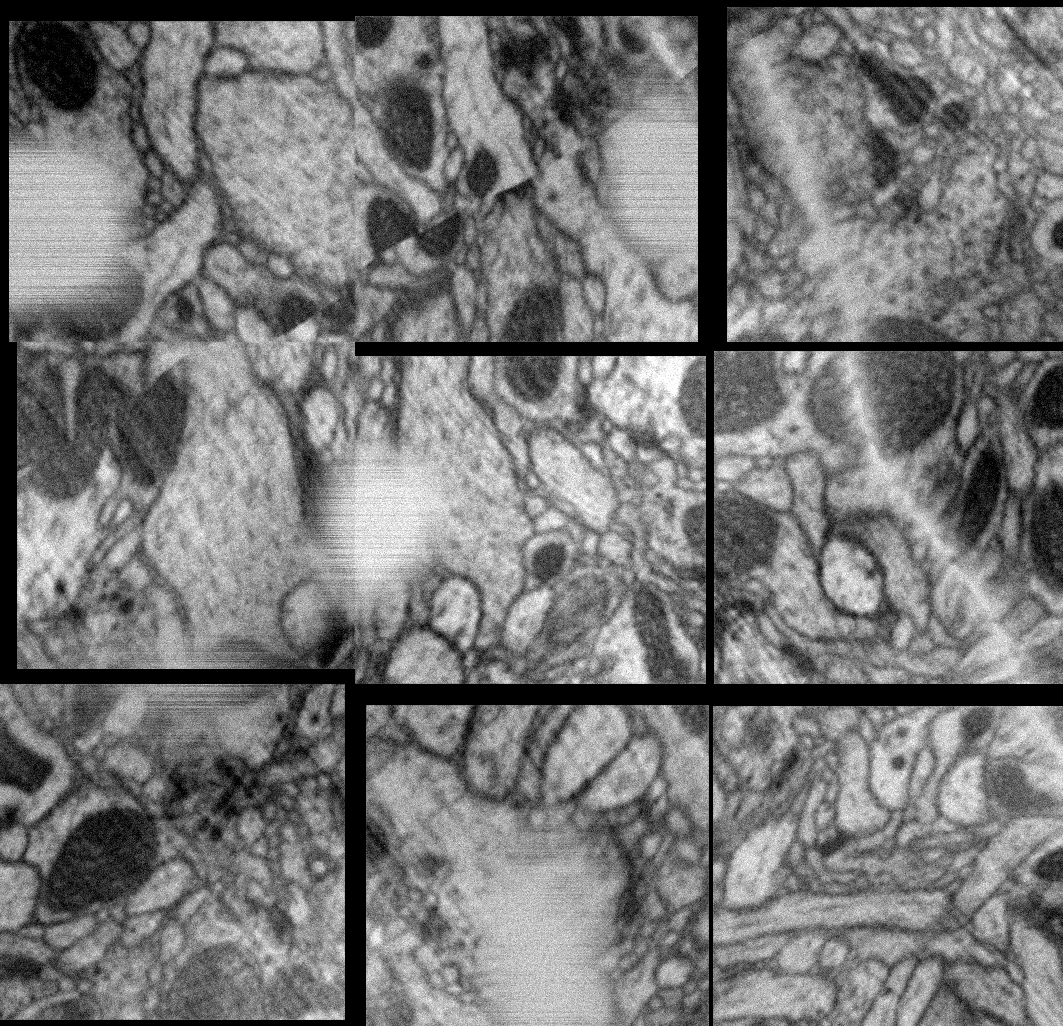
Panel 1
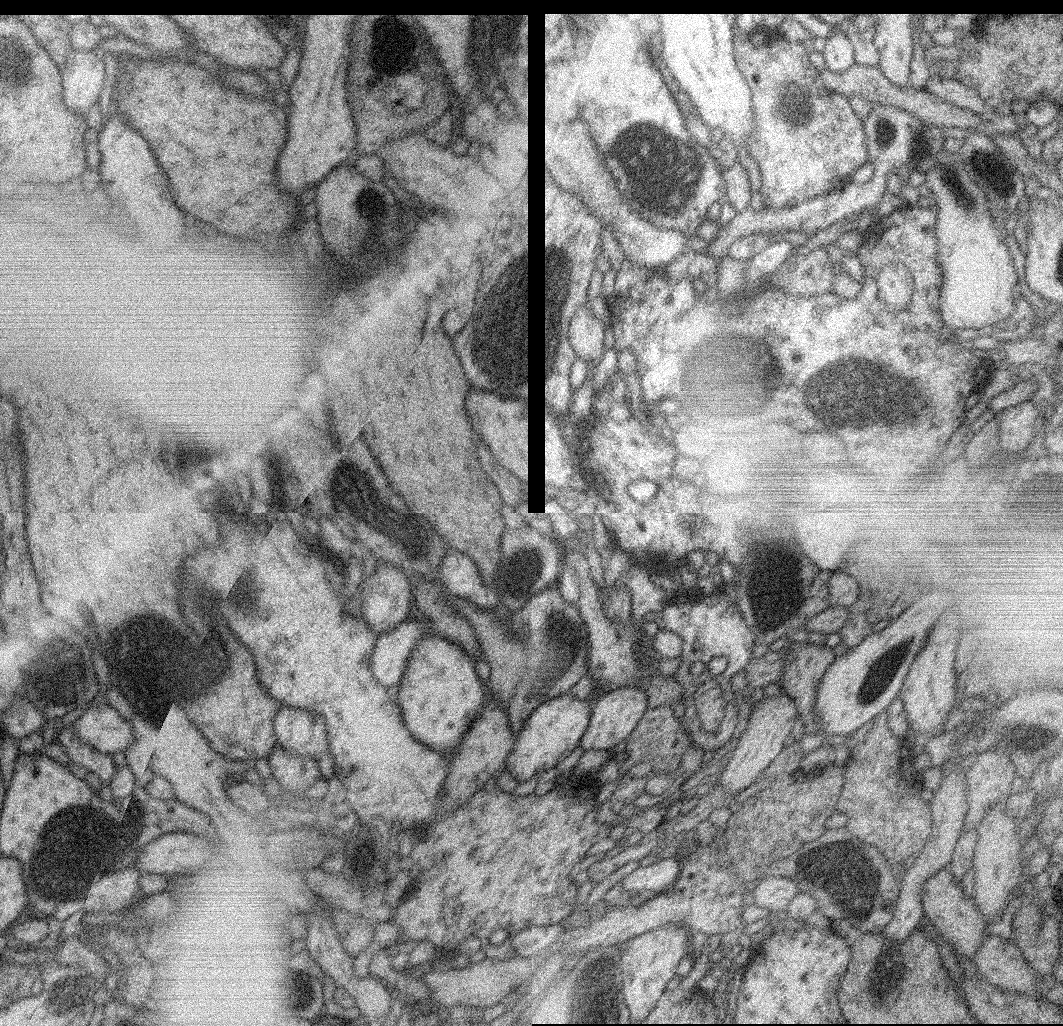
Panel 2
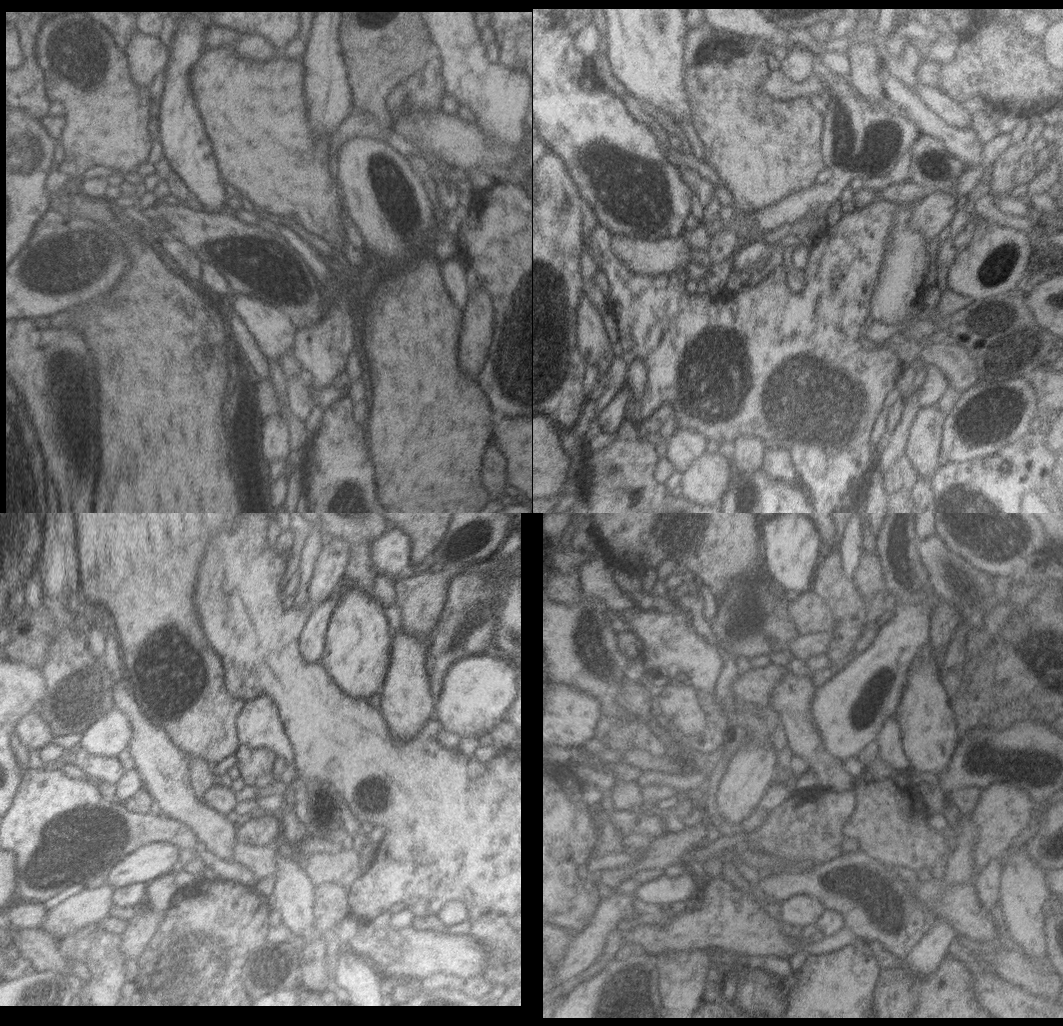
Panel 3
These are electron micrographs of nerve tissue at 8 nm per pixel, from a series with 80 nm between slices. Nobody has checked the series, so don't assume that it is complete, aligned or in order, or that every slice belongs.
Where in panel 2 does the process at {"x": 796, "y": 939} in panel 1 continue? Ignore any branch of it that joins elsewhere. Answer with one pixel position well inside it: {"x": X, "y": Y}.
{"x": 772, "y": 894}

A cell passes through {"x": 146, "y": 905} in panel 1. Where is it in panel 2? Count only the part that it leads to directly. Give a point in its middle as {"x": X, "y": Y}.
{"x": 173, "y": 856}

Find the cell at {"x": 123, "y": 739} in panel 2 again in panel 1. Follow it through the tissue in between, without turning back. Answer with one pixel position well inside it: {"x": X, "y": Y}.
{"x": 126, "y": 718}

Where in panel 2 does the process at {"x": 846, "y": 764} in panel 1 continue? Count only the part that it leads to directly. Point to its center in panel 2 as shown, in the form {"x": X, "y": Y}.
{"x": 807, "y": 666}

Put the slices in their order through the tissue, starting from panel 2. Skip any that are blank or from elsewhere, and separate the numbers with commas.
2, 3, 1

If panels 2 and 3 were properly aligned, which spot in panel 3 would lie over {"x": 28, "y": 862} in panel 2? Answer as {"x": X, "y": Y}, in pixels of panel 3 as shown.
{"x": 27, "y": 853}

